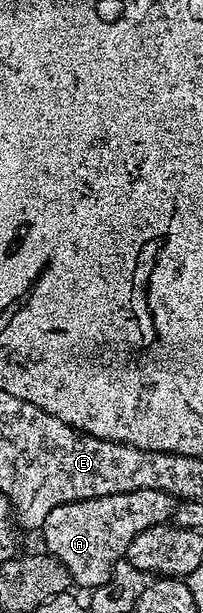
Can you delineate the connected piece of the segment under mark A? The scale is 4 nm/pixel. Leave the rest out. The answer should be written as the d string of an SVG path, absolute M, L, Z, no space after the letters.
M133 490L125 494L109 494L101 498L89 498L81 502L69 502L65 506L56 506L49 510L49 518L45 518L41 529L43 535L42 547L65 570L69 570L72 581L80 584L84 590L90 590L101 586L101 582L109 582L109 574L118 566L119 561L124 559L129 550L129 542L141 534L141 530L149 530L158 524L166 524L174 517L176 499L165 490Z

